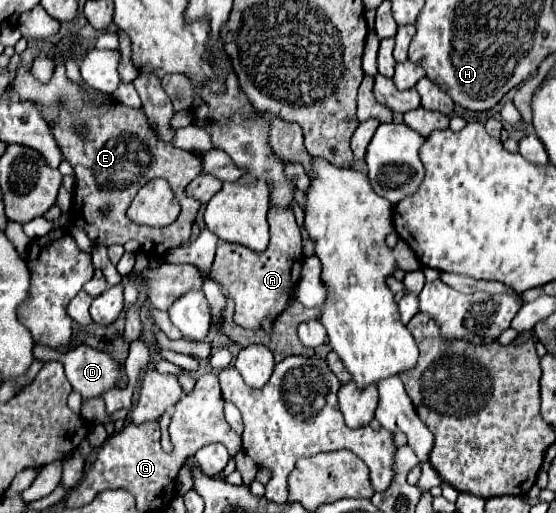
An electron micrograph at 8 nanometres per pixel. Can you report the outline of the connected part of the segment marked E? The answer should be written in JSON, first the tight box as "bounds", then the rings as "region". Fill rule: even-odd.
{"bounds":[52,93,202,259],"region":[[[86,93],[82,95],[82,101],[84,107],[78,113],[70,113],[62,105],[60,115],[52,127],[64,159],[74,167],[76,173],[76,189],[70,209],[72,223],[84,229],[94,245],[110,247],[136,239],[140,249],[156,259],[164,257],[170,249],[184,245],[190,239],[192,225],[200,209],[200,201],[186,195],[186,185],[202,173],[202,155],[176,149],[158,139],[158,135],[148,127],[142,109],[130,109],[120,103],[96,103]],[[80,123],[86,123],[84,137],[74,131],[74,127]],[[156,177],[162,177],[170,183],[182,205],[178,219],[164,229],[138,225],[126,215],[126,209],[130,207],[130,201],[138,189]],[[102,205],[110,205],[108,215],[100,215]]]}

